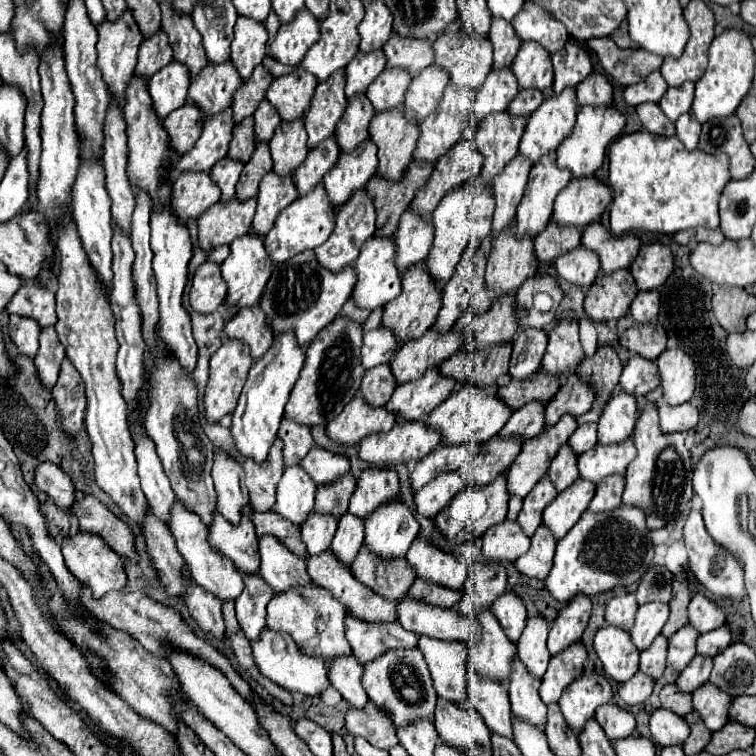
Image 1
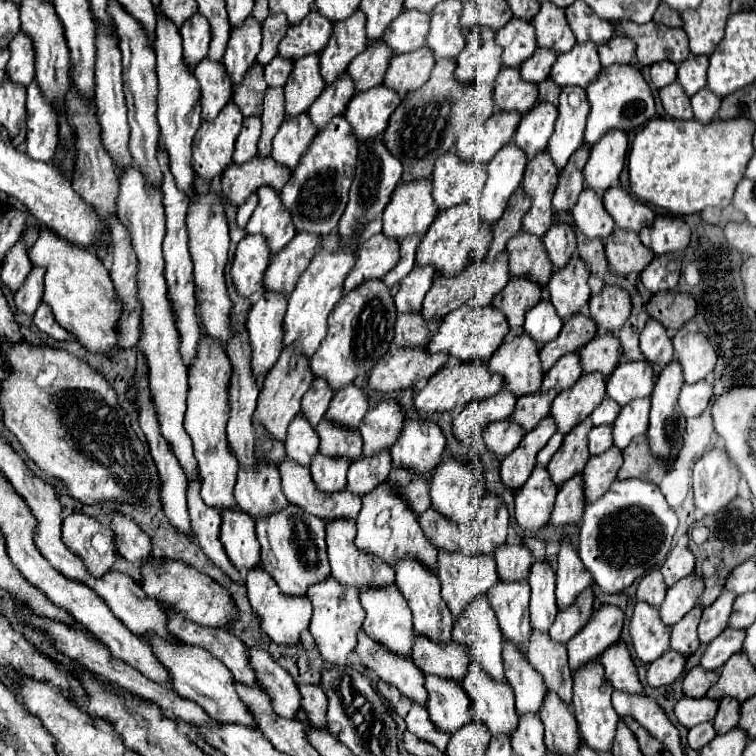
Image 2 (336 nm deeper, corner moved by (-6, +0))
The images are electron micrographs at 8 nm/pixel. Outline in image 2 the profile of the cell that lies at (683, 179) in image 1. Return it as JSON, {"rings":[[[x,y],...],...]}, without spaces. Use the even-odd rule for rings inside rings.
{"rings":[[[651,119],[631,145],[627,163],[631,193],[643,203],[679,217],[705,207],[727,207],[755,151],[751,149],[753,131],[751,119],[713,119],[707,125],[697,119]]]}

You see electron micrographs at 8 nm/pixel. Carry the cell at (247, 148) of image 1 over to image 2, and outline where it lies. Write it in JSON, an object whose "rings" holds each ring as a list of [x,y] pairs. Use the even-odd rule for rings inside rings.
{"rings":[[[253,63],[253,67],[243,77],[243,85],[235,87],[233,101],[239,105],[245,117],[261,115],[265,91],[267,91],[267,83],[263,79],[263,67],[259,63]]]}

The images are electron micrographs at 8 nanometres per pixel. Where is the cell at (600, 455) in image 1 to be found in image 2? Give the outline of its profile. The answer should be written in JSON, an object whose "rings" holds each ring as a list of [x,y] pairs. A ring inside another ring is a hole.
{"rings":[[[643,397],[643,399],[633,399],[631,403],[627,403],[621,409],[619,417],[613,423],[615,447],[625,449],[635,435],[641,435],[647,431],[647,427],[649,427],[649,405],[651,405],[651,399]]]}

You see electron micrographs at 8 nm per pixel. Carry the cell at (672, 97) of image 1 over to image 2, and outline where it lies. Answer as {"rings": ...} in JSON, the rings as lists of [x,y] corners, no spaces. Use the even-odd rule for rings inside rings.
{"rings":[[[689,55],[679,65],[677,81],[681,83],[681,87],[689,97],[707,85],[707,67],[709,67],[707,55]]]}

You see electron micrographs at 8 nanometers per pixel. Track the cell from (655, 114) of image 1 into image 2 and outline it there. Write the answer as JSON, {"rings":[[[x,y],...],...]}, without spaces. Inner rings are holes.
{"rings":[[[675,81],[667,87],[663,87],[659,91],[659,97],[661,97],[661,103],[663,103],[663,109],[669,117],[675,117],[675,119],[691,119],[693,117],[693,109],[691,109],[691,101],[689,97],[685,97],[687,93],[683,91],[683,87]]]}

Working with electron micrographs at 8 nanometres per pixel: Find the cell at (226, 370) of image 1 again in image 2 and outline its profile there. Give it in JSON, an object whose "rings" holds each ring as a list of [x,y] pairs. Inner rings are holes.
{"rings":[[[263,291],[247,315],[247,329],[253,349],[253,373],[259,377],[279,359],[283,349],[283,317],[287,297],[275,291]]]}

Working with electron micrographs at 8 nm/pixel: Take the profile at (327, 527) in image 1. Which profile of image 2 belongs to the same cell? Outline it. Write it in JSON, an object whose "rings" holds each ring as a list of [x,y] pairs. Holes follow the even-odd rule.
{"rings":[[[317,451],[311,459],[311,475],[319,491],[331,493],[345,489],[345,477],[347,477],[349,461],[341,455],[323,455]]]}

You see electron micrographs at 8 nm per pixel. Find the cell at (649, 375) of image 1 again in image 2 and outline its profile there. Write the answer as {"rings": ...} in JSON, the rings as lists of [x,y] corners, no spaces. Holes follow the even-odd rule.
{"rings":[[[649,319],[645,323],[645,329],[641,331],[641,351],[645,353],[645,359],[653,365],[667,365],[673,361],[673,343],[671,333],[655,319]]]}

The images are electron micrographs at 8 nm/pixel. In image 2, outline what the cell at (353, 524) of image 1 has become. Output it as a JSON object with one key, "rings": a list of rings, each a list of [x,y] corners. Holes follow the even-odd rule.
{"rings":[[[389,449],[371,455],[371,457],[357,457],[347,473],[347,491],[355,491],[359,495],[367,495],[367,491],[375,489],[379,481],[385,481],[391,471],[391,453]]]}

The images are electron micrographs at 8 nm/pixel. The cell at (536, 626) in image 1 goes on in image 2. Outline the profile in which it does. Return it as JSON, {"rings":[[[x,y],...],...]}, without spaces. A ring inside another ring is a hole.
{"rings":[[[535,561],[529,571],[531,585],[531,625],[539,631],[549,631],[555,613],[555,571],[547,561]]]}

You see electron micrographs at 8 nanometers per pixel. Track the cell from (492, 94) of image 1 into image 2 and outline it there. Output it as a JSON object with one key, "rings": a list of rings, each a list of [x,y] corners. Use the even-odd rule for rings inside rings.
{"rings":[[[513,17],[503,29],[497,31],[495,43],[503,47],[503,55],[501,55],[503,65],[519,67],[537,49],[535,27],[525,19]]]}

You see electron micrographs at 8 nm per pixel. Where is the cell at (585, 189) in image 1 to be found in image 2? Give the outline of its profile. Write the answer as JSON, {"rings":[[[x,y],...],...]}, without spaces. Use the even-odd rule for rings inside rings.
{"rings":[[[611,129],[595,147],[591,147],[589,161],[583,169],[585,185],[603,195],[609,187],[619,185],[619,173],[625,165],[629,139],[623,129]]]}

